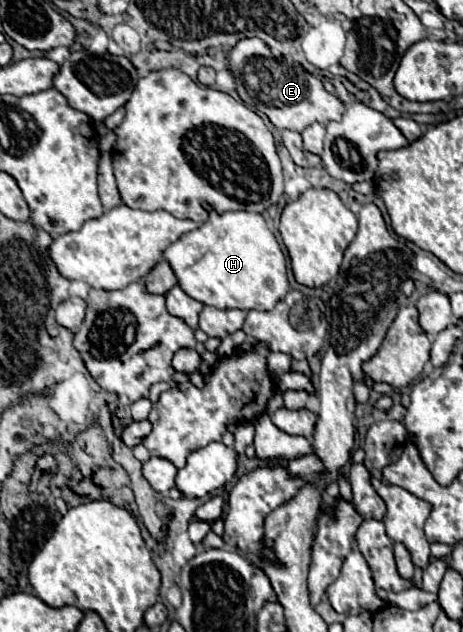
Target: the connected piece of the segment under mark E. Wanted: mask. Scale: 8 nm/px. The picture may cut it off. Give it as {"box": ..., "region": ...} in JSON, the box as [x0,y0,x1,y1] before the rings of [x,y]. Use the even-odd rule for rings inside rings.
{"box":[227,38,343,132],"region":[[[243,38],[227,52],[227,64],[237,84],[241,100],[263,112],[275,128],[303,132],[309,124],[327,124],[343,116],[343,102],[323,88],[323,82],[309,74],[301,64],[287,66],[273,58],[271,48],[261,38]]]}

